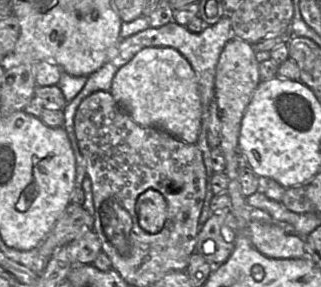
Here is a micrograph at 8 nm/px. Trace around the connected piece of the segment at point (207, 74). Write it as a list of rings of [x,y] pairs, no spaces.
[[[224,16],[216,24],[209,25],[201,33],[192,33],[188,30],[186,26],[179,25],[176,22],[170,22],[169,24],[153,28],[150,27],[144,31],[141,31],[135,35],[128,38],[121,39],[116,49],[116,55],[107,61],[102,67],[93,72],[88,76],[88,80],[84,88],[79,92],[79,94],[63,109],[64,112],[64,124],[68,138],[70,140],[76,162],[76,178],[75,186],[82,187],[84,178],[87,176],[86,173],[86,162],[82,156],[80,149],[78,147],[78,142],[75,135],[74,119],[76,111],[81,104],[81,102],[97,91],[110,91],[112,86],[112,81],[115,74],[141,50],[148,47],[171,47],[179,51],[192,66],[199,86],[200,99],[201,99],[201,130],[199,133],[196,146],[202,153],[203,162],[206,169],[206,195],[204,199],[204,204],[199,218],[199,231],[212,215],[210,203],[214,196],[212,191],[212,178],[214,175],[211,159],[212,148],[208,144],[208,128],[210,120],[210,105],[215,100],[215,77],[216,77],[216,67],[220,58],[220,55],[225,47],[225,45],[234,37],[234,31],[232,29],[231,18]]]

